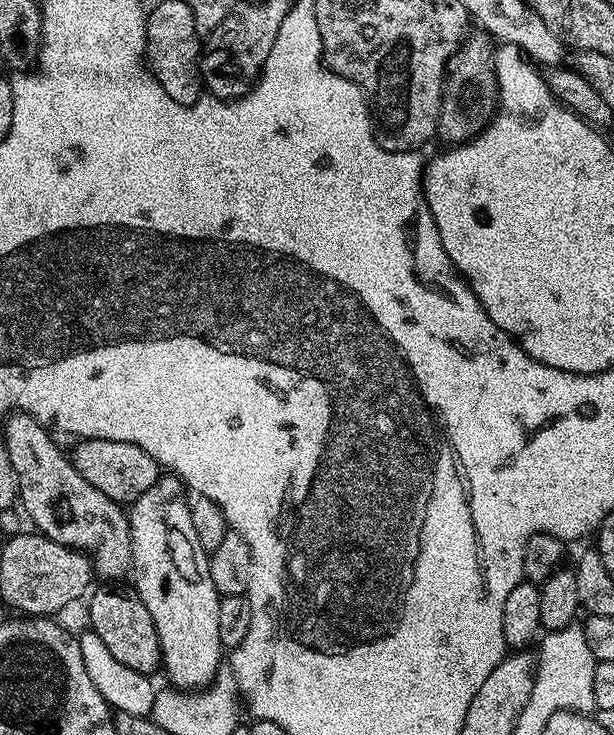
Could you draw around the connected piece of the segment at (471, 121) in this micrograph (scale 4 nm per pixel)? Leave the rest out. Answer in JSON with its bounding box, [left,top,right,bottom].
[436,35,498,146]

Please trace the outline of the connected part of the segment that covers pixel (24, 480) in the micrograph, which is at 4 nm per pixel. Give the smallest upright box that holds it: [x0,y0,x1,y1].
[2,414,132,582]

